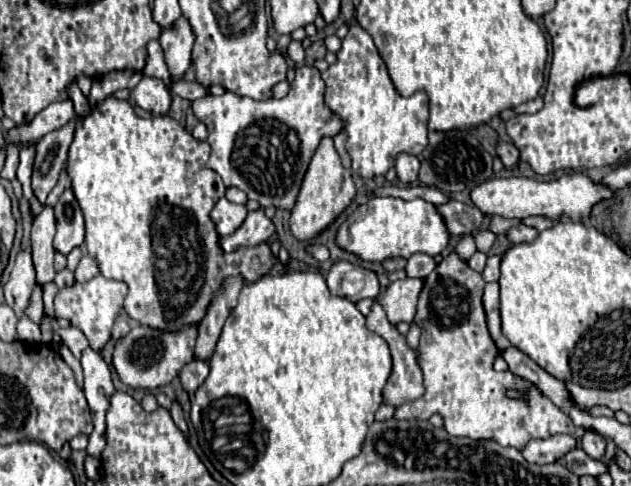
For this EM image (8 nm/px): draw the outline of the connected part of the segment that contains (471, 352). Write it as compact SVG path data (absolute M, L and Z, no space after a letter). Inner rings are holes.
M457 252L447 254L425 278L415 314L415 322L423 330L419 362L425 376L425 394L399 406L395 418L429 420L431 414L439 414L451 436L495 440L501 446L513 446L517 450L523 450L523 446L533 438L549 438L559 432L573 434L575 424L569 416L547 396L537 392L533 384L513 374L497 374L493 370L497 346L485 324L481 294L483 276L471 270ZM505 388L521 388L525 392L525 400L509 400L505 396Z

